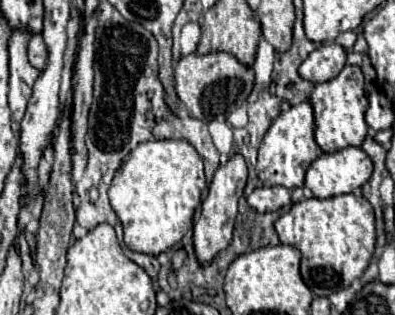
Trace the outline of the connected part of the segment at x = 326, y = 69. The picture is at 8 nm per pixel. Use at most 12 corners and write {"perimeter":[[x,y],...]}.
{"perimeter":[[324,43],[304,59],[298,73],[316,85],[346,65],[344,47]]}

